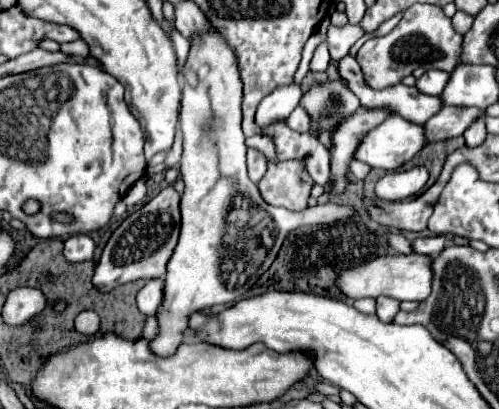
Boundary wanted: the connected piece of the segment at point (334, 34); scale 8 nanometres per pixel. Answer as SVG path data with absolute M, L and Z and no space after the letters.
M345 25L345 27L329 27L327 31L327 45L333 61L339 61L349 53L357 39L361 39L365 31L359 25Z

